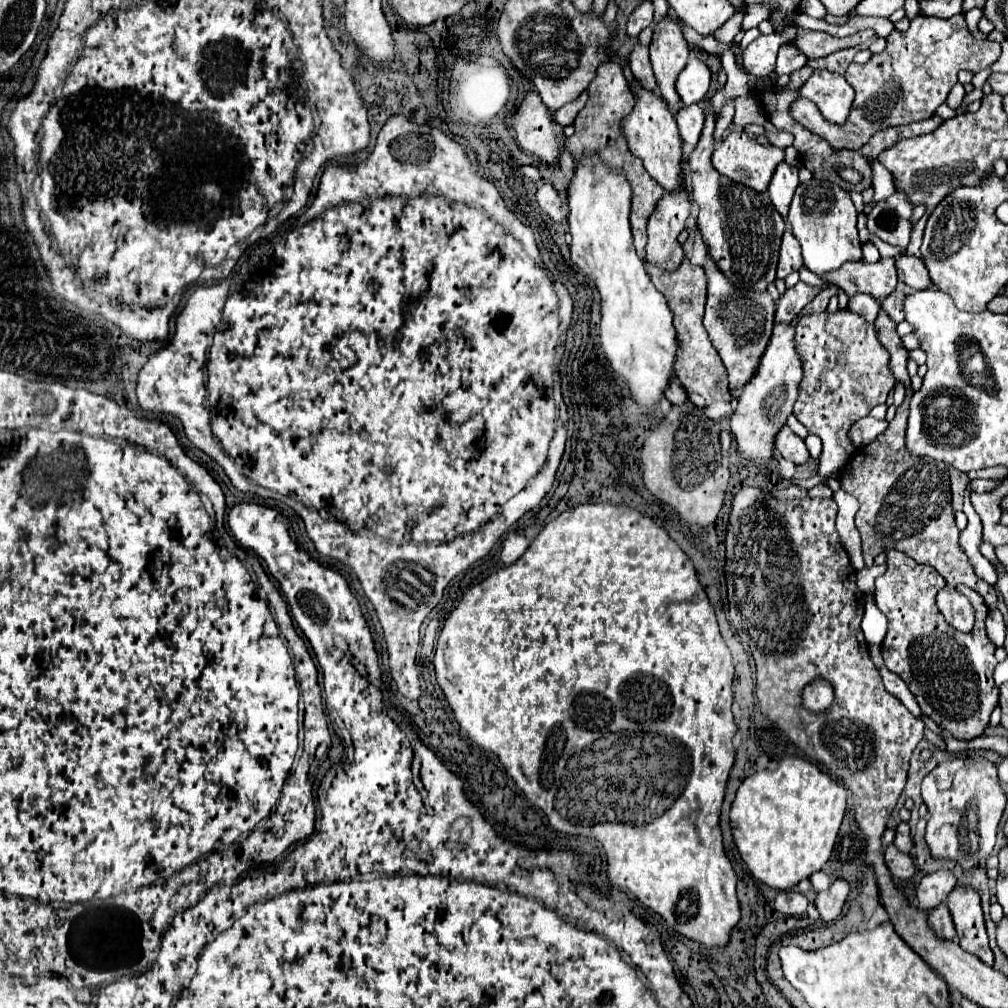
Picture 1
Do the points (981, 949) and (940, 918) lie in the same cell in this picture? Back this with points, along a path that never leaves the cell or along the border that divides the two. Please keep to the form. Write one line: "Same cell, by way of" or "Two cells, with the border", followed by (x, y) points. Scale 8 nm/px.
Two cells, with the border (945, 903), (947, 904), (950, 914), (952, 915), (952, 920), (954, 921), (954, 926), (956, 929), (956, 940)

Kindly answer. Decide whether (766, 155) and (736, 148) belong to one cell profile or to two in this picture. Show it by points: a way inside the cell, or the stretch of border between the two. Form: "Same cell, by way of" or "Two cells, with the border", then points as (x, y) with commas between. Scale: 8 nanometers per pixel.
Same cell, by way of (751, 153)

